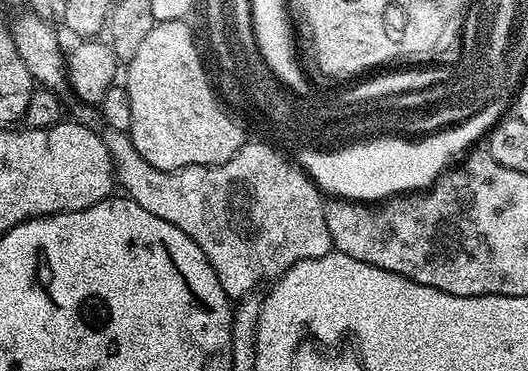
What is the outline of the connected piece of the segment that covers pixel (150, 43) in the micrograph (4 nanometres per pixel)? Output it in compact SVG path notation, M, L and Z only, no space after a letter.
M185 20L157 22L124 69L128 99L132 99L132 123L128 130L130 138L144 160L152 163L152 167L160 167L164 171L193 165L219 165L232 159L232 155L236 155L244 143L243 126L238 121L227 120L226 115L218 112L213 97L210 97L210 90L206 89L206 81L200 78L198 59L187 30Z

